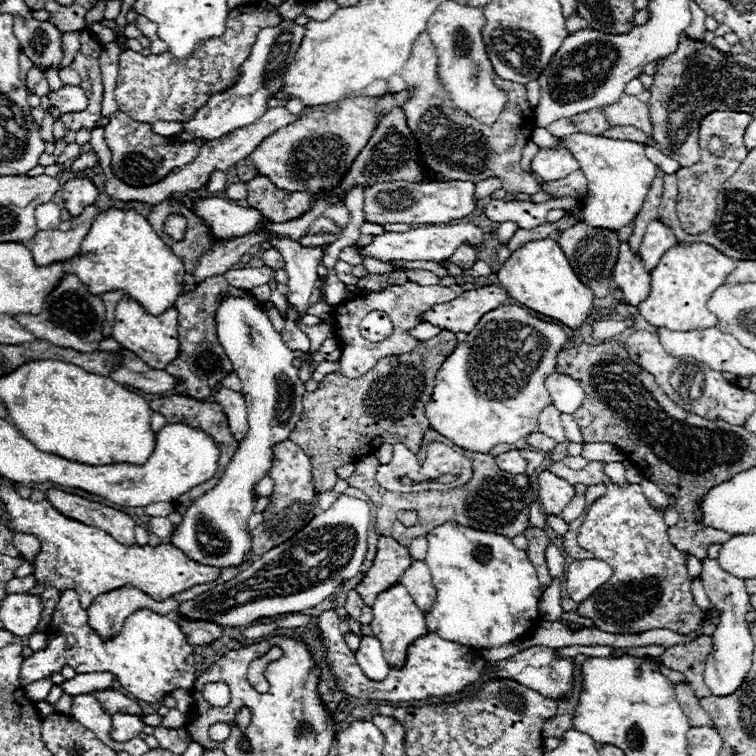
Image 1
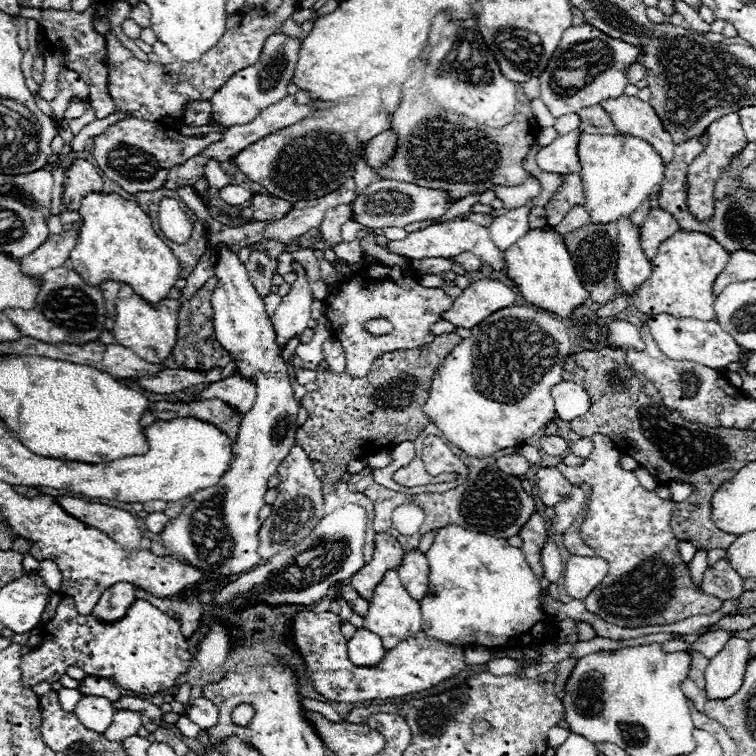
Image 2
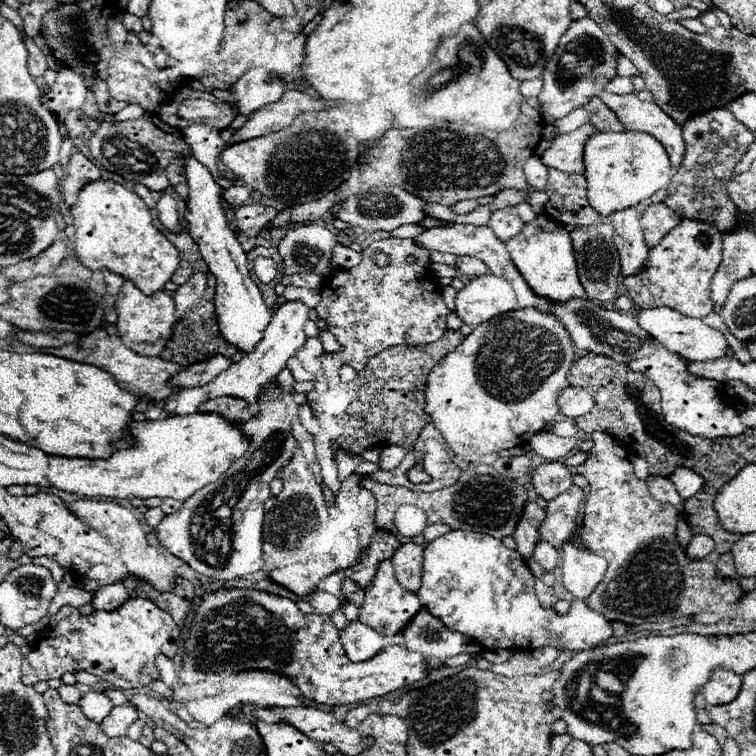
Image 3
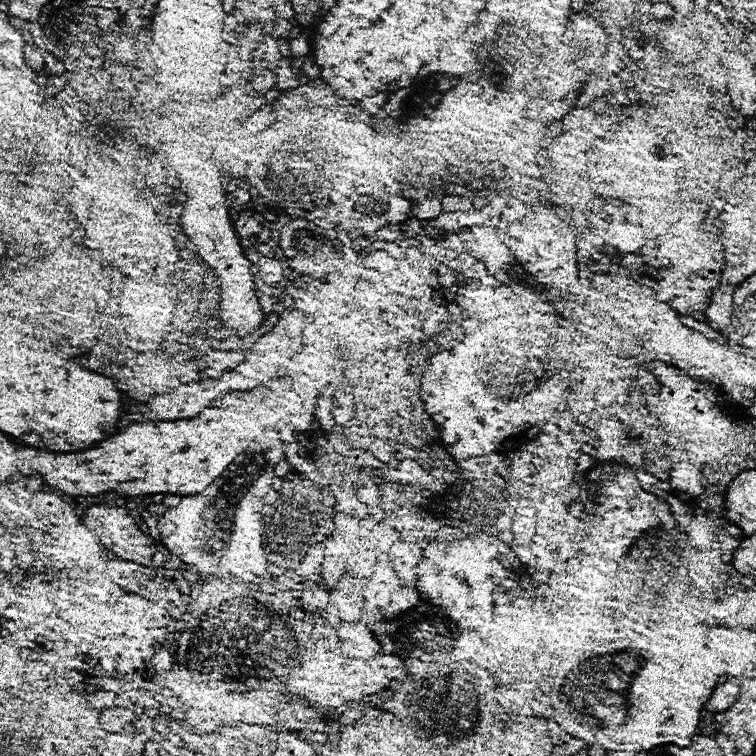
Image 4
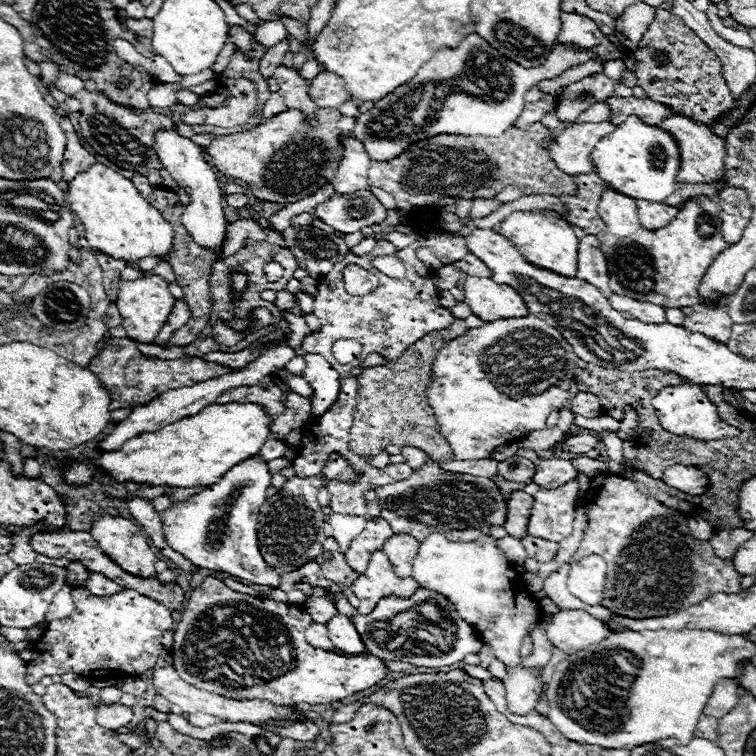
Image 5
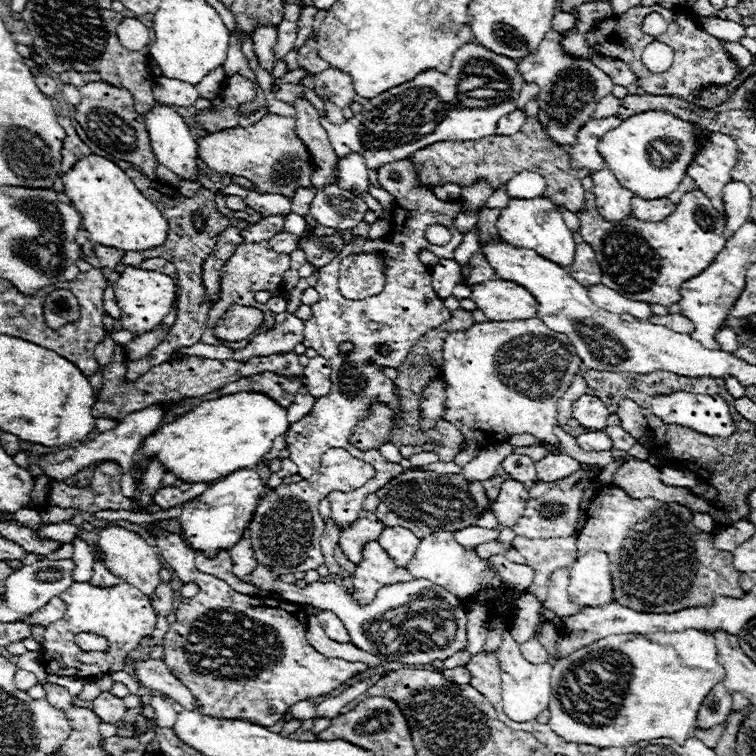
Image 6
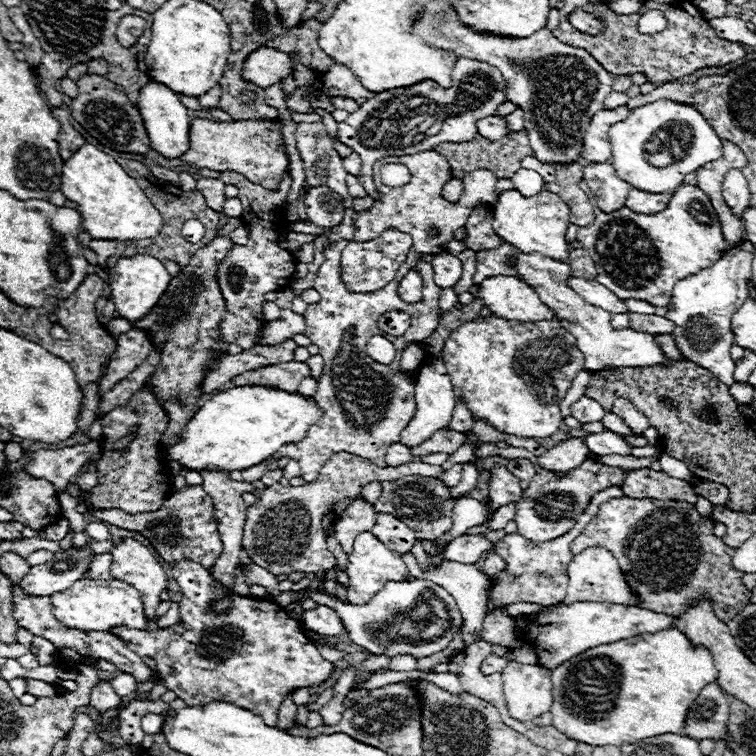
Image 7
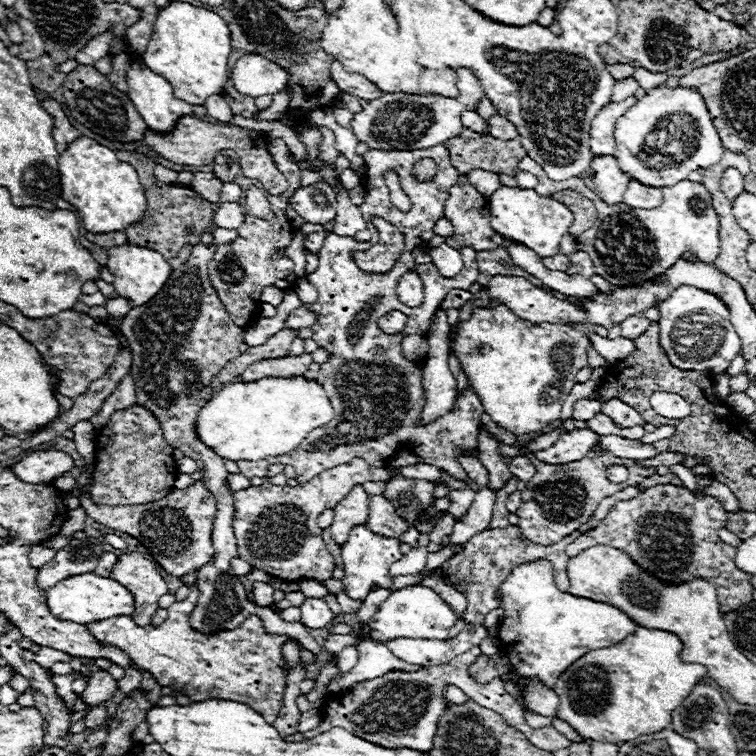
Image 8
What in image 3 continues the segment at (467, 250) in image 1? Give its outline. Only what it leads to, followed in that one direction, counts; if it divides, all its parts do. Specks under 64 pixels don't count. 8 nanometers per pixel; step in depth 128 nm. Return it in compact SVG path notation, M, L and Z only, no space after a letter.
M460 256L456 260L456 270L460 274L466 274L466 276L482 276L482 274L488 274L486 264L480 262L478 258L472 258L472 256Z

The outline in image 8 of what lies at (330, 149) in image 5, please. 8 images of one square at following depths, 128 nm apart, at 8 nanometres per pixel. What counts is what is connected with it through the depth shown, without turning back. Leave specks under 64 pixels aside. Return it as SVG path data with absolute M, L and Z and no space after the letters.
M182 116L174 130L170 134L156 134L154 130L146 130L144 132L144 142L160 152L160 156L164 156L166 160L174 162L174 164L188 164L188 166L204 166L210 164L216 156L216 152L220 152L222 148L232 148L238 154L238 164L242 166L244 176L254 178L258 182L264 184L264 190L268 194L282 194L288 188L286 178L282 176L282 172L276 170L276 164L272 162L268 150L266 150L266 134L264 132L252 132L240 126L218 126L218 124L210 124L210 122L202 122L194 116Z

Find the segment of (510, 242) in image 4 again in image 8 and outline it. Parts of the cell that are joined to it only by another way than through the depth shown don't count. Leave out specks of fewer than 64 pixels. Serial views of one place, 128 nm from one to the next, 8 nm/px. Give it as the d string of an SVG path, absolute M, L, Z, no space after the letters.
M502 186L498 188L490 198L488 198L488 208L490 208L490 226L506 238L520 242L542 258L558 254L558 246L564 234L568 234L568 228L572 226L572 212L556 202L554 198L540 198L534 190L522 190L518 186Z

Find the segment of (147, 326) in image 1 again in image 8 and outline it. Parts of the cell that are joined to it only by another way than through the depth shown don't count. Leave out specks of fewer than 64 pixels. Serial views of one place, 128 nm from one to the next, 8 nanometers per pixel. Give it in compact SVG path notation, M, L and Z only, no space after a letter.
M122 244L122 246L112 246L106 252L108 252L108 264L106 264L106 268L114 276L114 284L112 286L114 286L114 290L116 290L118 296L124 296L124 298L130 300L132 308L142 306L144 302L148 302L150 298L154 298L160 292L160 288L164 286L164 282L172 274L172 266L156 250L134 246L134 244Z

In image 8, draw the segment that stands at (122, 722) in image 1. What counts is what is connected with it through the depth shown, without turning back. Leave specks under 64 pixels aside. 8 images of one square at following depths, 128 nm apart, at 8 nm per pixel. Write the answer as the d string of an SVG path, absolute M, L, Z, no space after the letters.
M98 670L88 678L88 688L82 692L82 700L90 706L98 706L108 702L116 692L116 680L108 674L108 670Z

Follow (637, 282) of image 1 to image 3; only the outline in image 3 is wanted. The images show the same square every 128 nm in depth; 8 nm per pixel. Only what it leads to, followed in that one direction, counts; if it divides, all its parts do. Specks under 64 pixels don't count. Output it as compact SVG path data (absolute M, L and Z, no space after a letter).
M632 206L626 210L612 212L608 220L614 228L614 244L620 254L622 276L638 274L648 258L648 244L644 240L640 214Z

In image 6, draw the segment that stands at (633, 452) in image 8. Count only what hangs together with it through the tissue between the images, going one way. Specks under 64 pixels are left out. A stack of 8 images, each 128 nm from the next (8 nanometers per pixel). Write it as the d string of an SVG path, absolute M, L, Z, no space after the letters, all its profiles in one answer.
M602 430L596 432L586 432L582 436L576 438L578 446L586 452L602 452L602 450L612 450L612 440L608 434L604 434Z

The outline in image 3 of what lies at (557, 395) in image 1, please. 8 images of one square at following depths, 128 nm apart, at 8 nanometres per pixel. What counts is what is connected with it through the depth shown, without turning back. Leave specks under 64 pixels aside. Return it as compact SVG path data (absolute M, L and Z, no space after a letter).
M564 388L560 392L560 398L558 398L558 406L560 406L560 412L568 418L576 418L576 416L584 416L588 414L592 408L594 408L595 400L584 390L584 388Z

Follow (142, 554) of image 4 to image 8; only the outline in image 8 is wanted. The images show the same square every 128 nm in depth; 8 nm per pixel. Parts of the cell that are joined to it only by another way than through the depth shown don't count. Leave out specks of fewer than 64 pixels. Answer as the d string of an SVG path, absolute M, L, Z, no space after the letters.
M128 552L118 556L110 578L116 578L116 582L132 590L132 596L136 598L136 610L132 614L132 620L138 626L148 626L154 612L158 610L158 598L168 594L168 586L154 568L154 564L138 552Z

